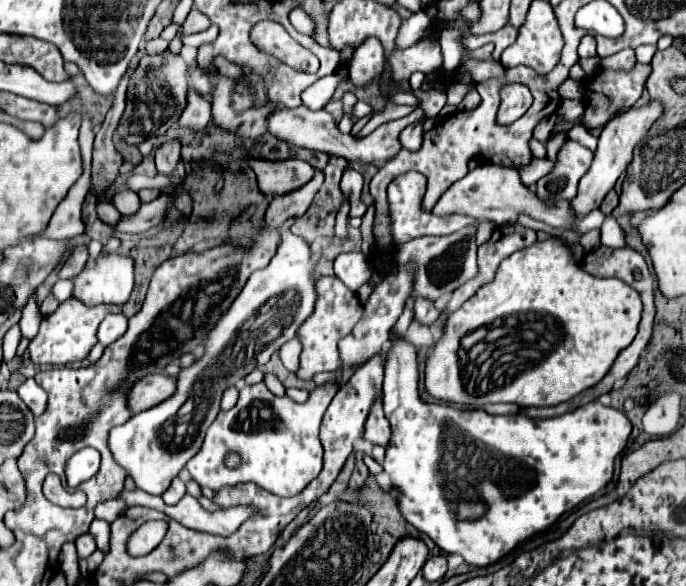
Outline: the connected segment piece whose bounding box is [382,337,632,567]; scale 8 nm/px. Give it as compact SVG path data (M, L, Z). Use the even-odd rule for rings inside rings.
M392 337L390 347L384 351L384 413L386 419L390 421L390 429L392 429L392 437L390 437L390 445L386 447L386 459L384 459L384 471L390 477L392 487L396 487L400 491L398 495L398 509L402 513L402 517L414 525L418 531L426 533L442 551L446 553L458 553L464 557L466 563L474 565L474 567L486 567L496 563L500 557L504 557L508 551L512 551L518 543L522 543L524 539L532 537L534 533L540 533L544 529L548 529L562 513L570 511L572 507L576 507L578 503L586 501L588 497L594 497L598 491L602 491L606 487L606 483L612 479L614 475L614 459L616 455L626 447L628 435L632 431L630 421L626 419L626 415L618 409L606 407L600 401L590 401L570 413L564 413L560 417L552 417L552 419L532 419L526 415L488 415L482 409L458 409L456 405L446 405L446 403L438 403L438 405L428 405L422 403L418 397L418 363L416 363L416 347L412 343L406 343L402 337ZM458 503L466 503L466 505L482 505L484 513L480 513L480 517L460 517L458 515Z

